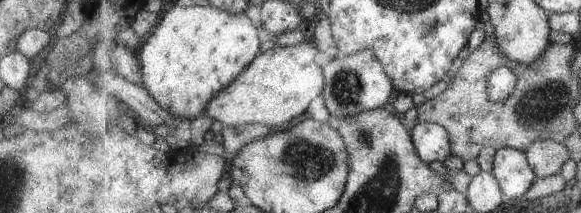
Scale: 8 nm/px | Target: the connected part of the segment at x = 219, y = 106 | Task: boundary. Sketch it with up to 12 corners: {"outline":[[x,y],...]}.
{"outline":[[314,38],[276,44],[209,103],[225,126],[278,130],[323,95]]}

